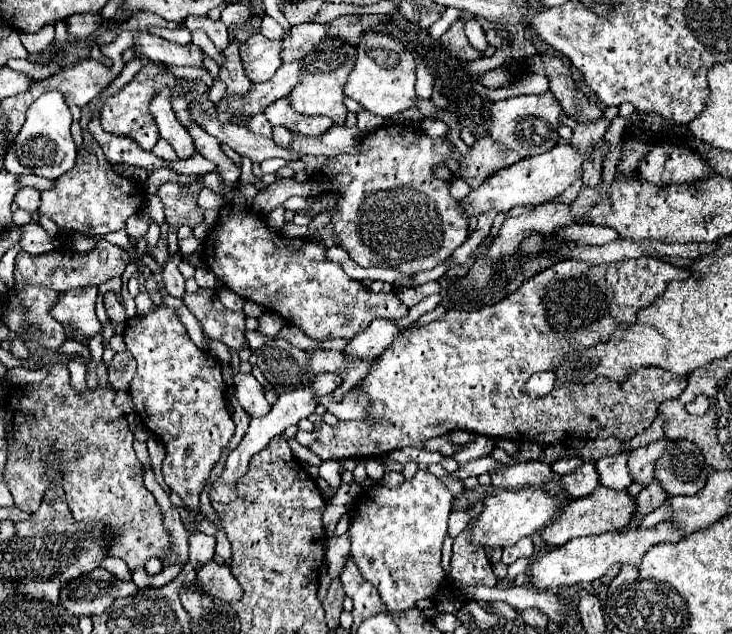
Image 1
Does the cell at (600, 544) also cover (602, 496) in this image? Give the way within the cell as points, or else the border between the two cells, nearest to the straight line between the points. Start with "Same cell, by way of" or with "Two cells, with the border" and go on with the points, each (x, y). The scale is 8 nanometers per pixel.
Two cells, with the border (551, 547), (561, 547), (561, 545), (565, 545), (565, 543), (568, 543), (571, 539), (577, 537), (602, 535), (609, 531), (622, 530)

